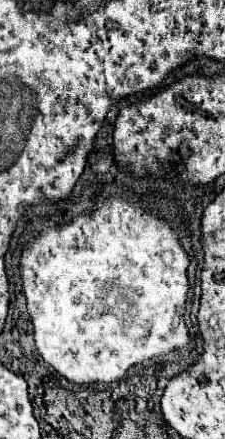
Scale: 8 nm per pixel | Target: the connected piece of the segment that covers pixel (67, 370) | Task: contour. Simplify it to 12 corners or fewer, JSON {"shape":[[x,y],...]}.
{"shape":[[112,195],[22,249],[40,357],[112,383],[184,349],[190,257]]}

